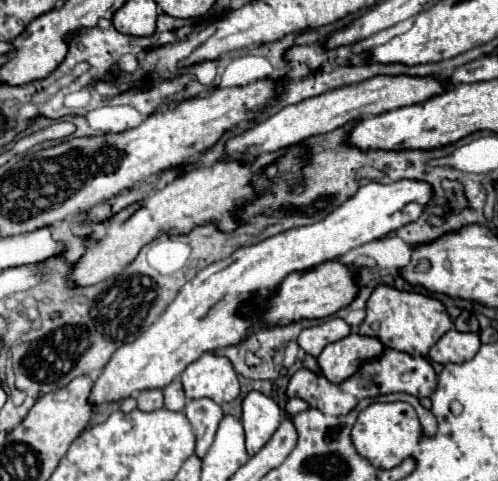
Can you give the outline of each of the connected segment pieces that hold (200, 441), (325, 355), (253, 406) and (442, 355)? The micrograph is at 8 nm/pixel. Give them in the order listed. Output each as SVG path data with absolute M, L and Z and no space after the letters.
M192 399L186 403L184 413L192 423L196 435L196 455L202 459L214 441L218 423L224 417L224 413L220 405L214 403L212 399Z
M358 333L348 335L340 341L328 343L322 353L316 357L322 375L332 381L340 383L354 375L362 361L370 357L378 357L382 353L382 343L376 337L362 337Z
M250 391L246 395L242 403L242 425L246 431L246 451L250 457L268 443L282 417L284 415L272 397L260 391Z
M450 329L430 349L430 359L440 365L464 363L470 361L478 353L478 349L480 349L478 333L460 333L456 329Z

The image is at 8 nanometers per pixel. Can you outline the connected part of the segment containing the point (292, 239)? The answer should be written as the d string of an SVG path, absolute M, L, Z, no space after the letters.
M400 179L394 183L368 183L362 185L344 205L336 207L328 217L318 223L294 227L268 237L256 245L240 247L230 257L216 261L198 271L174 297L156 323L150 325L136 341L122 345L104 371L98 375L90 401L94 405L106 401L120 401L140 389L164 389L182 371L196 361L202 353L218 347L238 345L246 339L254 319L236 315L240 301L252 293L266 299L276 285L292 271L304 271L320 265L322 261L336 259L354 247L386 237L388 233L416 221L424 207L432 201L432 185L426 181Z

